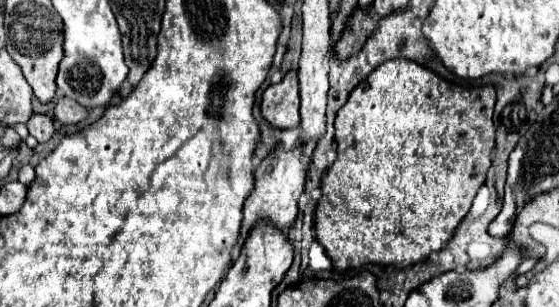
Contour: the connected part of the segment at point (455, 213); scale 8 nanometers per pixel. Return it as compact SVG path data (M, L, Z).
M390 59L382 63L382 67L374 69L368 77L366 83L360 83L352 93L346 105L338 111L336 115L336 143L338 143L338 157L336 161L328 167L324 179L322 179L322 197L318 201L316 209L316 241L320 241L332 259L334 269L346 271L346 269L356 269L364 263L380 263L380 265L396 265L396 267L408 267L412 263L418 263L426 259L432 251L440 251L446 241L452 237L454 229L458 223L466 217L470 211L472 199L478 193L480 185L486 181L486 173L490 169L490 151L494 149L494 123L492 123L492 111L496 105L496 91L492 85L482 85L482 87L462 87L454 85L434 71L416 65L410 59Z

